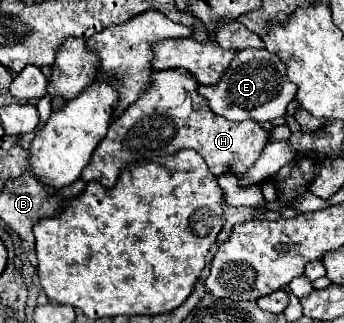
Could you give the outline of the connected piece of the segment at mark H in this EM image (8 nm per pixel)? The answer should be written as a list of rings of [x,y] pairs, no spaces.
[[[185,69],[155,71],[151,89],[113,121],[107,137],[99,143],[89,165],[83,169],[81,179],[85,183],[101,181],[109,187],[117,181],[117,175],[125,163],[151,161],[179,149],[195,149],[215,177],[227,171],[233,175],[243,175],[261,155],[269,133],[255,121],[235,123],[213,115],[207,101],[197,93],[197,87],[197,79]]]

